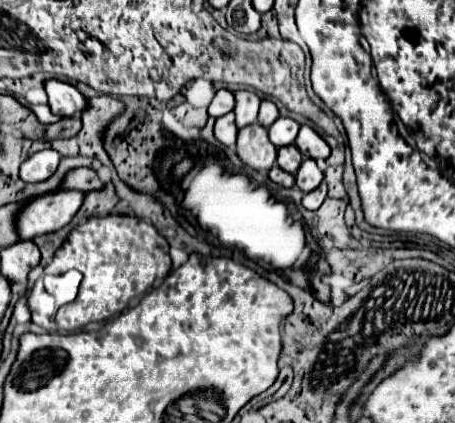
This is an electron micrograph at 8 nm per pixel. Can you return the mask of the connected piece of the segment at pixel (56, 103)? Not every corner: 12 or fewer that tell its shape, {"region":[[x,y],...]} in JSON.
{"region":[[64,81],[44,83],[48,107],[68,117],[86,109],[80,91]]}

